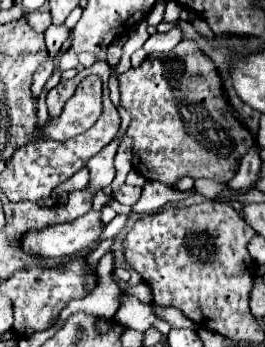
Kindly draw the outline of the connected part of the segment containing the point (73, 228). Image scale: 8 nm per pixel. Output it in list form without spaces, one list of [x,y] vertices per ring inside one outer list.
[[[90,210],[88,214],[76,218],[68,224],[50,226],[42,232],[30,232],[24,236],[22,244],[30,252],[38,252],[42,256],[68,256],[90,244],[98,244],[104,232],[104,224],[100,214]]]

